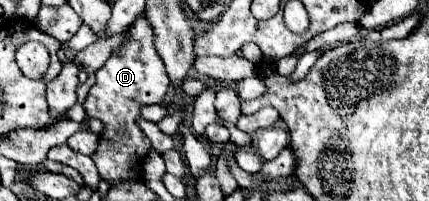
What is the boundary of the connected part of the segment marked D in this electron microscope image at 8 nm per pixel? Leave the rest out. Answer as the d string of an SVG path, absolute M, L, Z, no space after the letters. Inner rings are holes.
M140 17L128 29L124 45L116 47L108 61L96 71L96 85L88 91L84 103L88 117L104 121L104 135L100 137L100 145L92 159L100 171L100 177L110 181L110 185L114 185L120 179L138 177L134 173L136 169L132 167L132 163L144 161L146 151L150 147L150 139L136 125L136 119L140 117L140 107L161 104L169 86L170 79L162 65L162 59L154 49L154 29L146 21L146 17Z

